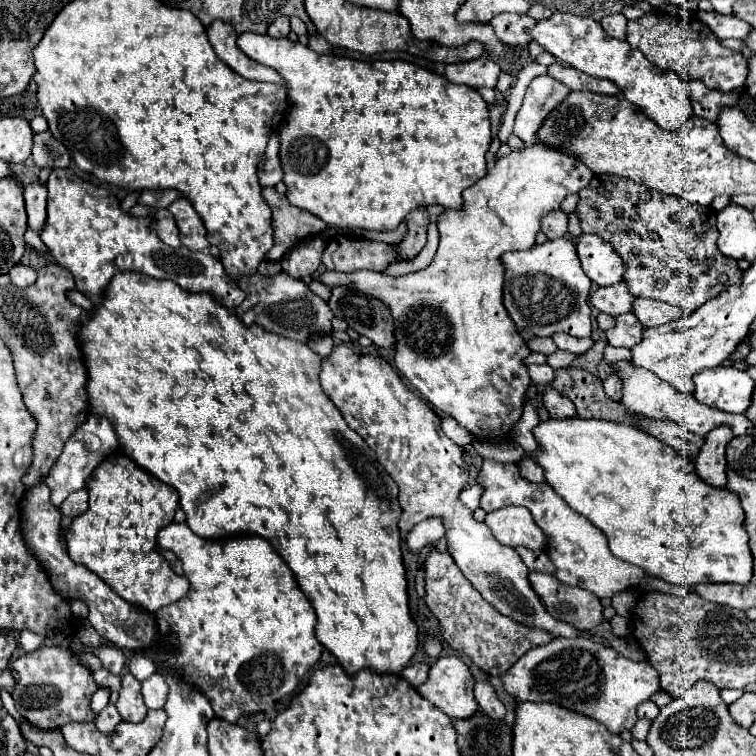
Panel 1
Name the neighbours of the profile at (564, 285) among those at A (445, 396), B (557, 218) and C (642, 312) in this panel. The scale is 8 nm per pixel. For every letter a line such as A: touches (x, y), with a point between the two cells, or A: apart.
A: touches (503, 283)
B: touches (558, 236)
C: apart

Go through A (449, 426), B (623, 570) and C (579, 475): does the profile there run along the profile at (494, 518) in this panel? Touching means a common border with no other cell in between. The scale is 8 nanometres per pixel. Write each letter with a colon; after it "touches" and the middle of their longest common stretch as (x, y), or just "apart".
A: apart
B: touches (531, 516)
C: apart

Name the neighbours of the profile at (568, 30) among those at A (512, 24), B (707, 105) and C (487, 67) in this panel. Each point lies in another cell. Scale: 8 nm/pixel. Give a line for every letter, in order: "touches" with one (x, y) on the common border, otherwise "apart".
A: touches (529, 31)
B: touches (690, 97)
C: apart

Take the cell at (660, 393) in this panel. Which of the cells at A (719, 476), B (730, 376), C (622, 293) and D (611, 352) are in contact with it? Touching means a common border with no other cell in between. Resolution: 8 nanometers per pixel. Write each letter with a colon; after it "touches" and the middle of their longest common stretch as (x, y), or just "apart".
A: touches (720, 426)
B: touches (715, 408)
C: apart
D: touches (618, 360)

